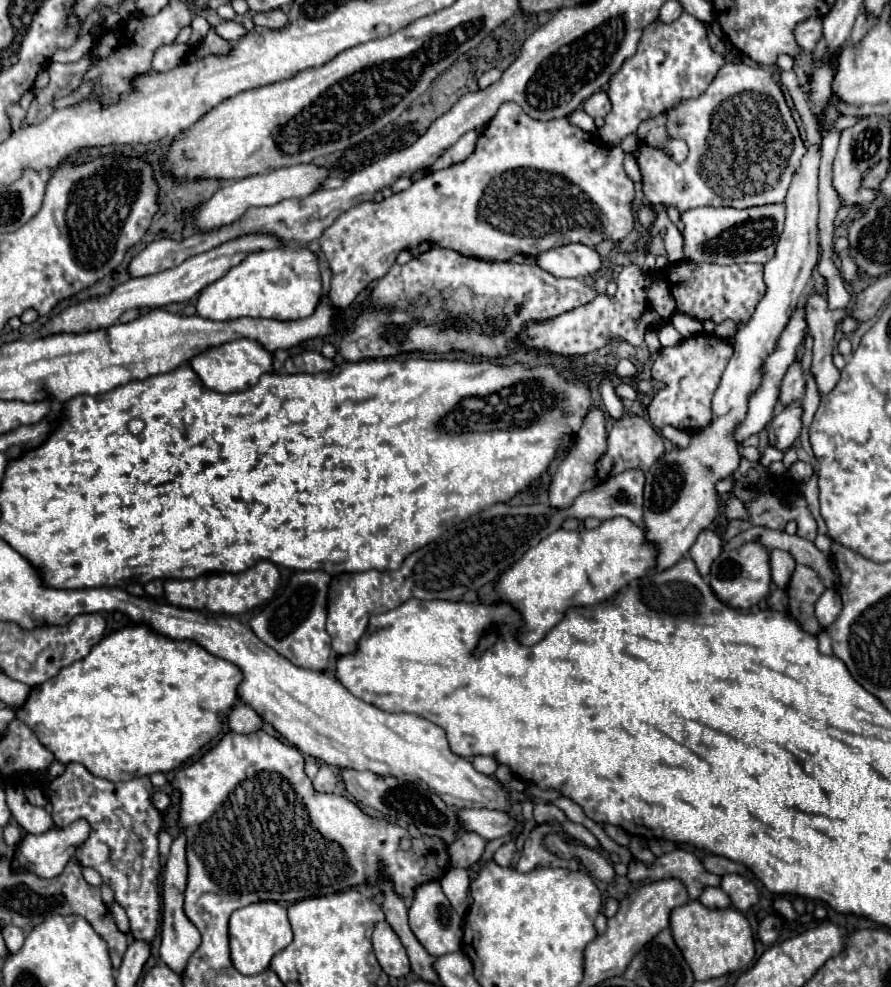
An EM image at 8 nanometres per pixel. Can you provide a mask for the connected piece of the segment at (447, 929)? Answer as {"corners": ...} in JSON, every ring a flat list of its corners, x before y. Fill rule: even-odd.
{"corners":[[428,881,416,889,412,907,408,911,410,919,410,929,416,935,416,939,422,943,422,947,432,955,432,957,442,957,448,953,454,953,460,949,462,943,462,919,458,913,452,909,450,901,442,893,442,887,438,881]]}

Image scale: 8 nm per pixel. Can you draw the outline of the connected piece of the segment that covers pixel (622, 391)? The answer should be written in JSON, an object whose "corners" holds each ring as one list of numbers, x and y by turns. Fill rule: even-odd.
{"corners":[[620,382,620,384,615,388,615,393,621,399,629,399,635,401,639,397,638,391,626,382]]}

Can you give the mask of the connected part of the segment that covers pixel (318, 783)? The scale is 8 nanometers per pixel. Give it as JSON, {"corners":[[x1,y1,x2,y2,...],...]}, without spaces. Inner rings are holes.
{"corners":[[322,763,318,775,314,777,314,789,318,793,332,793,336,783,338,783,338,777,332,773,332,769,326,763]]}

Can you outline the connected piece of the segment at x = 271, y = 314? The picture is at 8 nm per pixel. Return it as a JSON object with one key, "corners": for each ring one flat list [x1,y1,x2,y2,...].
{"corners":[[284,247,248,255,240,265,232,267,222,279,208,285,198,297,198,315,210,321,232,321,240,317,260,319,306,319,322,297,322,281,318,259,310,249]]}

